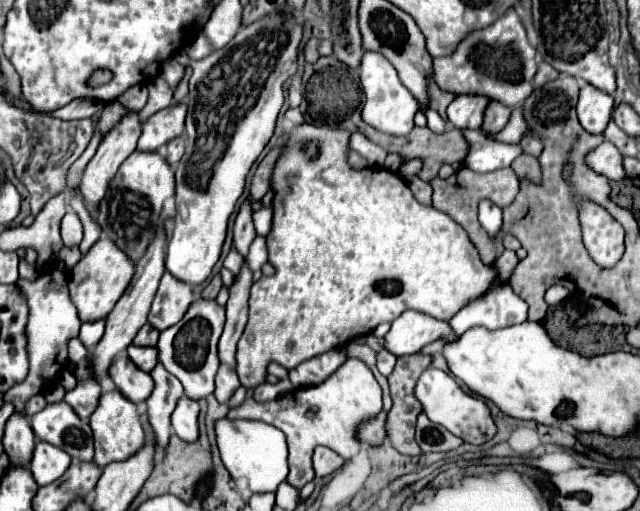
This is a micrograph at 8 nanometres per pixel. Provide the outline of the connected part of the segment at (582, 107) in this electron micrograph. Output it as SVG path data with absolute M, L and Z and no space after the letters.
M591 83L581 85L581 95L577 103L577 115L581 125L589 133L603 133L613 109L613 97L605 91L597 91Z

